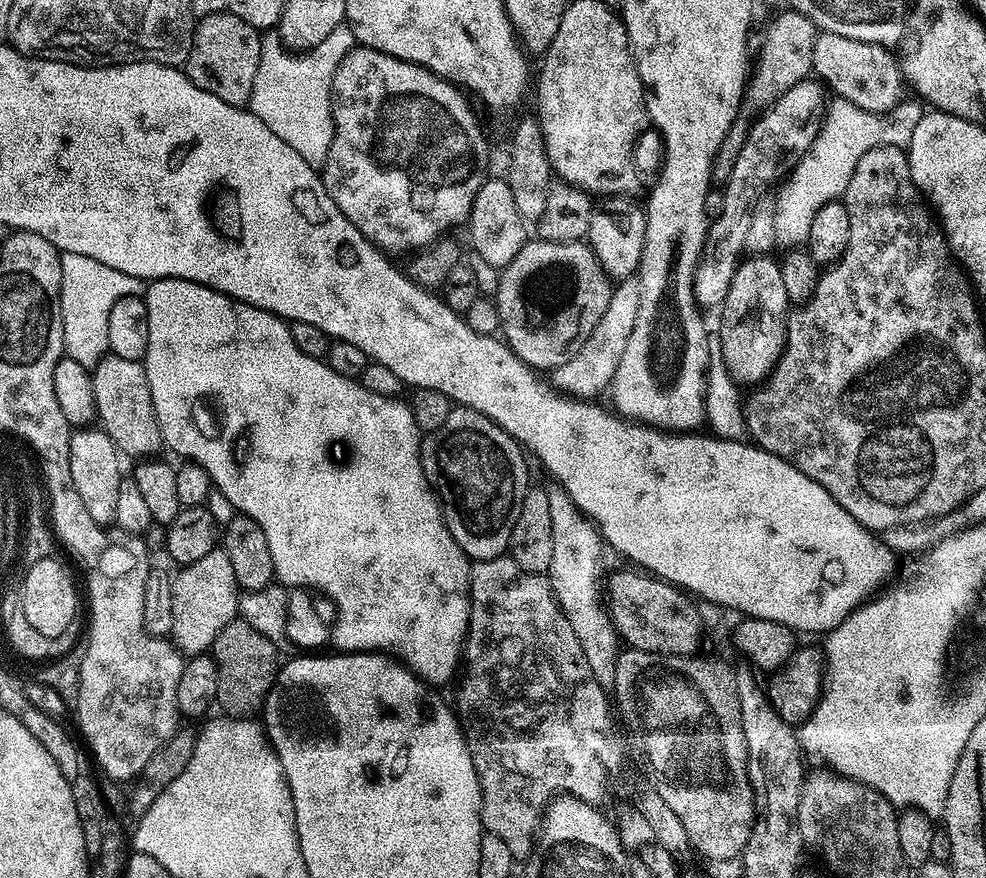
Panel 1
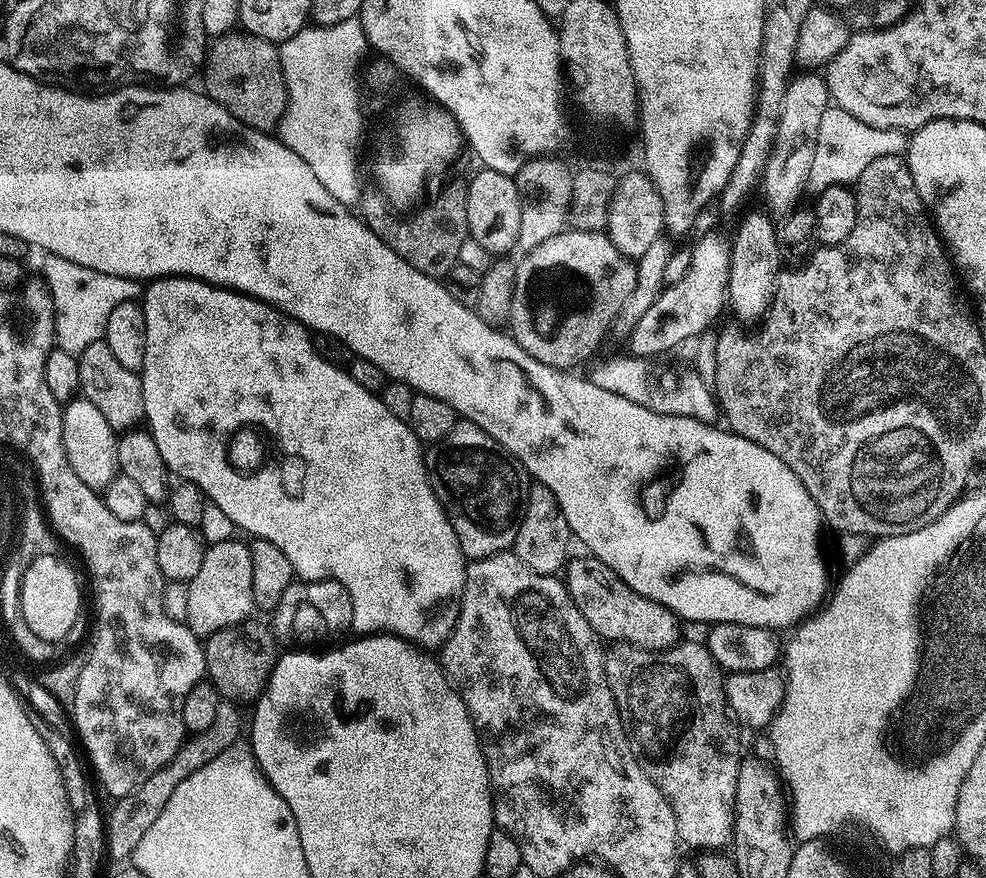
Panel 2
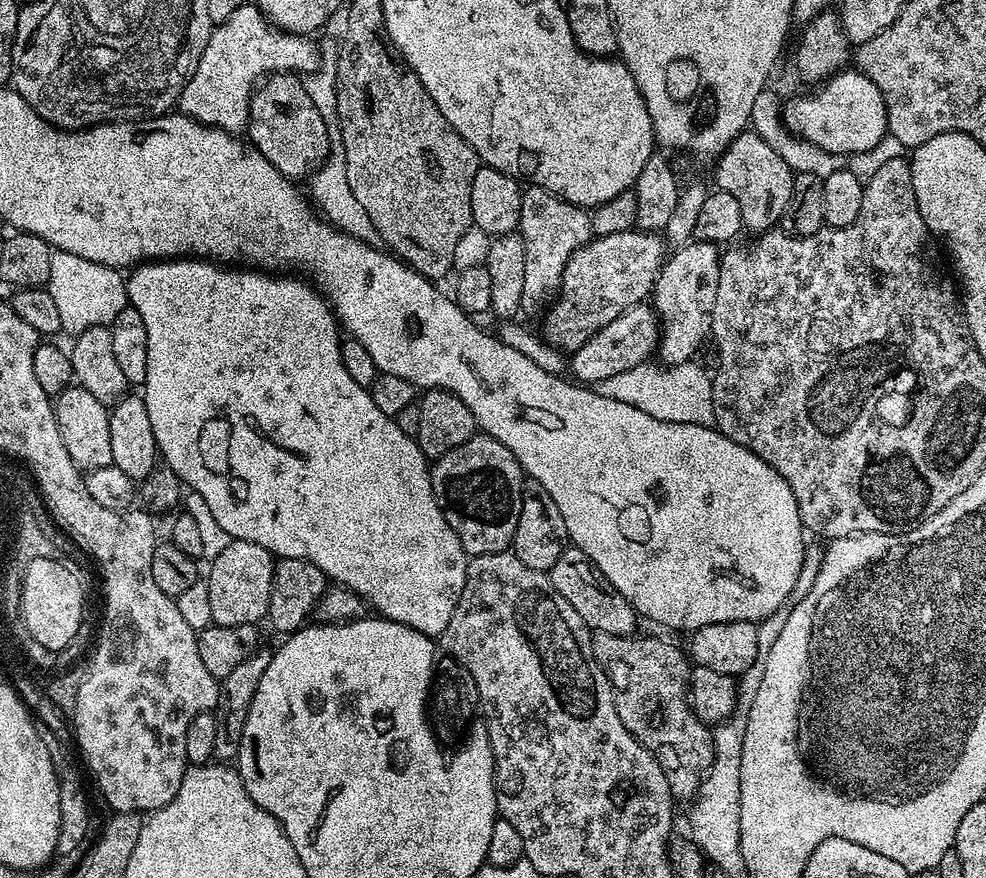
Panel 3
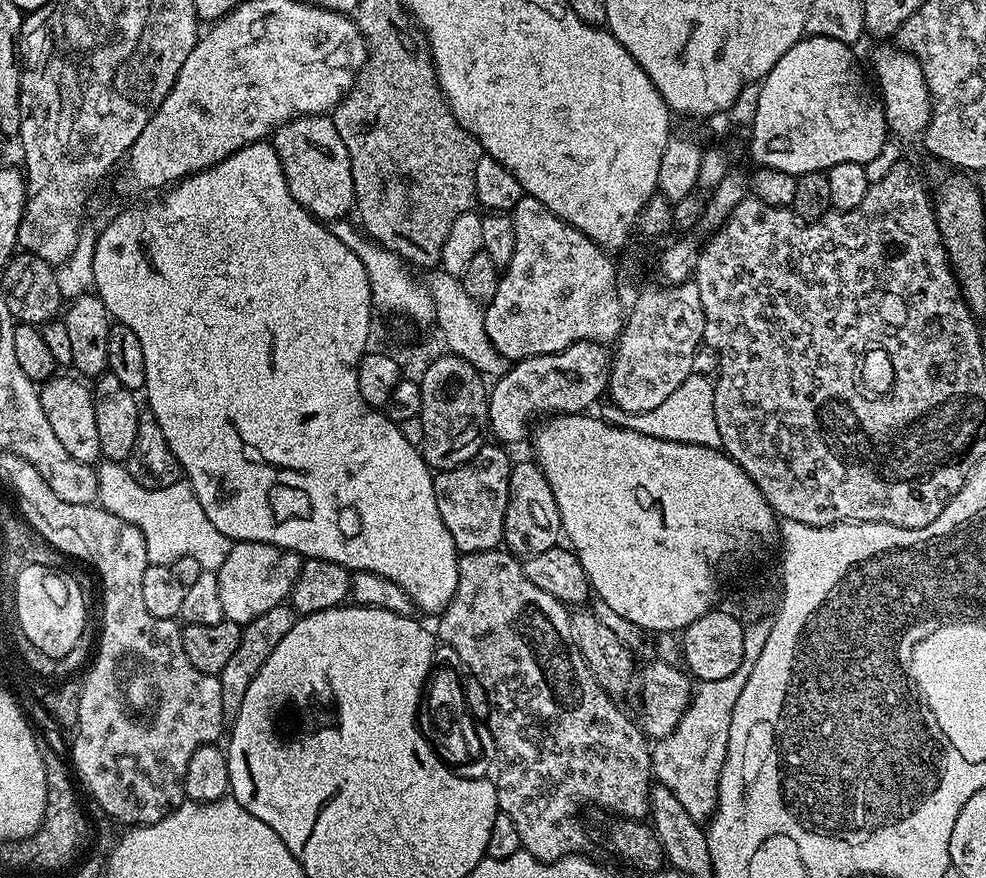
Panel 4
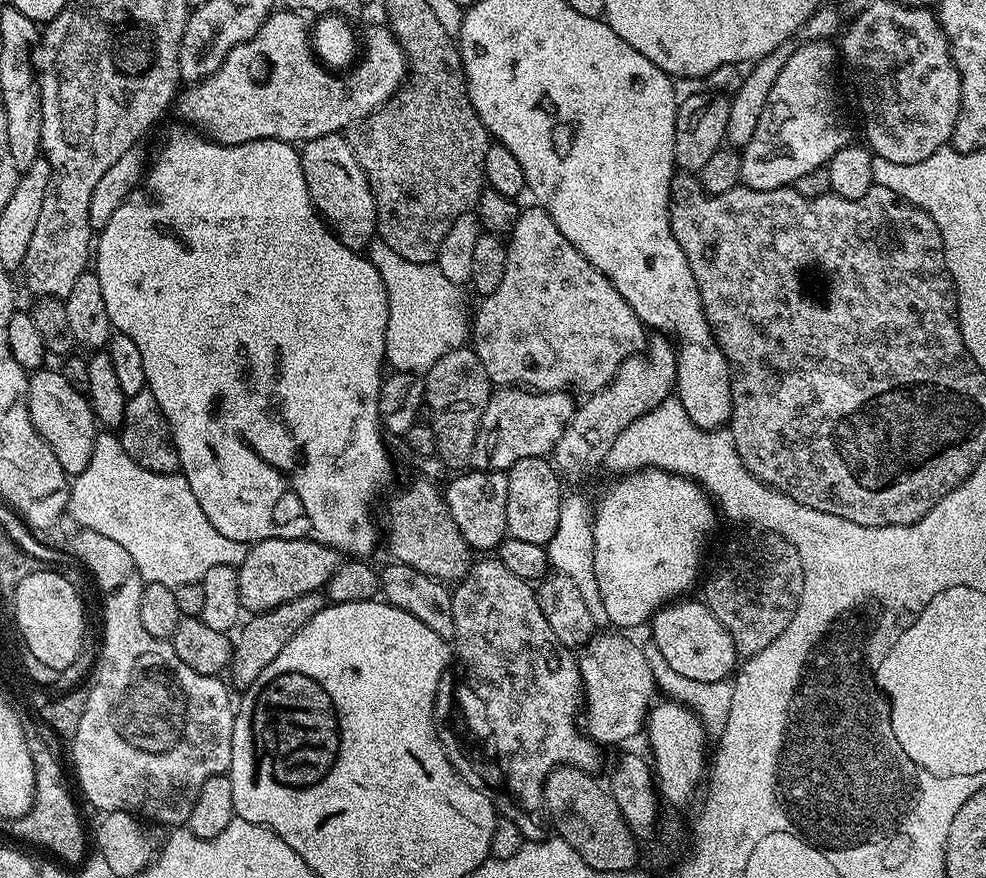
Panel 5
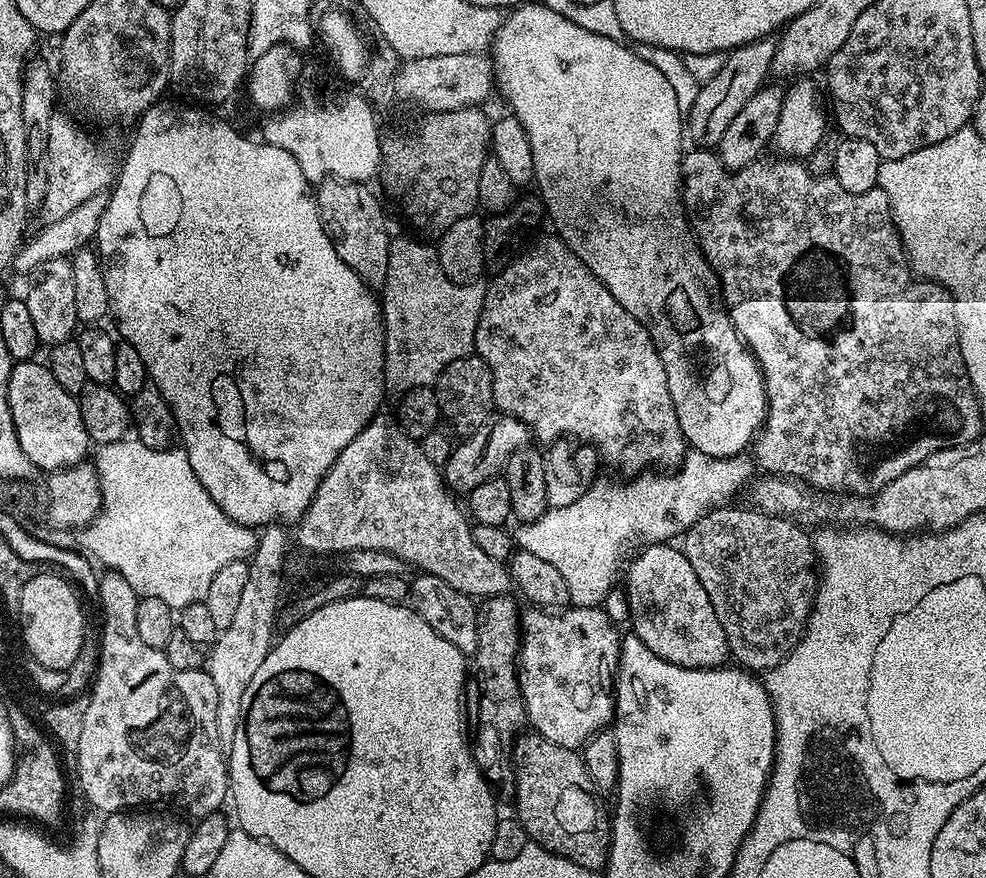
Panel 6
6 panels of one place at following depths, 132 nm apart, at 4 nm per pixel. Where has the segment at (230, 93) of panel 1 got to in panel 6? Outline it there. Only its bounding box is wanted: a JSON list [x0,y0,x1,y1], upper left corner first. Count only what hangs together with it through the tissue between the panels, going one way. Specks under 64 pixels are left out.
[314,179,388,286]

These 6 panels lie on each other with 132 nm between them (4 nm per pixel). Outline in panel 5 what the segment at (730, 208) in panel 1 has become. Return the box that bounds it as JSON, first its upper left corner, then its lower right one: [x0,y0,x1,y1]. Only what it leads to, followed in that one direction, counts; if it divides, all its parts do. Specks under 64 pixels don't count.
[470,386,574,473]

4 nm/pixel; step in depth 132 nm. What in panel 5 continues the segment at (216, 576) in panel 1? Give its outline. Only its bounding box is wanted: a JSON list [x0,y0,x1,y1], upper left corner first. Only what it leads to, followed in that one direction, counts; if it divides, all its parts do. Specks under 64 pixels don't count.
[236,538,342,614]

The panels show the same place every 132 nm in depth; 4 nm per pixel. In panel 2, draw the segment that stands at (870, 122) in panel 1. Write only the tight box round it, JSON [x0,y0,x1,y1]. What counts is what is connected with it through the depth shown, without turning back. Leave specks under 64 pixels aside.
[808,106,906,194]

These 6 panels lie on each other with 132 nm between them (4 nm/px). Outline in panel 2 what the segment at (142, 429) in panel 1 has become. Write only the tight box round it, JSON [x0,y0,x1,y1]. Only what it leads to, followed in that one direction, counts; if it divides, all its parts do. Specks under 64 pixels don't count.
[78,340,144,434]

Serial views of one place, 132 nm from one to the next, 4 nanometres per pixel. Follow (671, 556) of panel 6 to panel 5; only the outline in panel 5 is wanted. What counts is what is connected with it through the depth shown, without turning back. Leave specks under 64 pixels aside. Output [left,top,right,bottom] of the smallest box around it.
[650,598,738,683]

